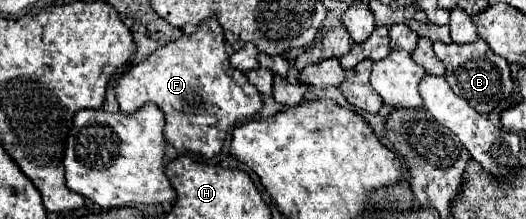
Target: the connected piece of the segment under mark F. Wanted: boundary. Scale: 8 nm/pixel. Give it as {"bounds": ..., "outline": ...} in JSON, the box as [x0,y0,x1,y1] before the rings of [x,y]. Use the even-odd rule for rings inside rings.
{"bounds":[116,16,262,158],"outline":[[[212,16],[204,20],[194,34],[184,34],[174,42],[168,42],[160,50],[152,52],[144,62],[126,70],[116,84],[116,98],[126,114],[134,114],[140,104],[154,102],[166,116],[164,138],[182,152],[192,152],[204,158],[212,158],[220,152],[228,130],[232,130],[242,118],[254,118],[258,110],[262,110],[262,98],[256,86],[248,82],[248,78],[230,66],[230,58],[224,46],[224,34],[218,20]]]}

